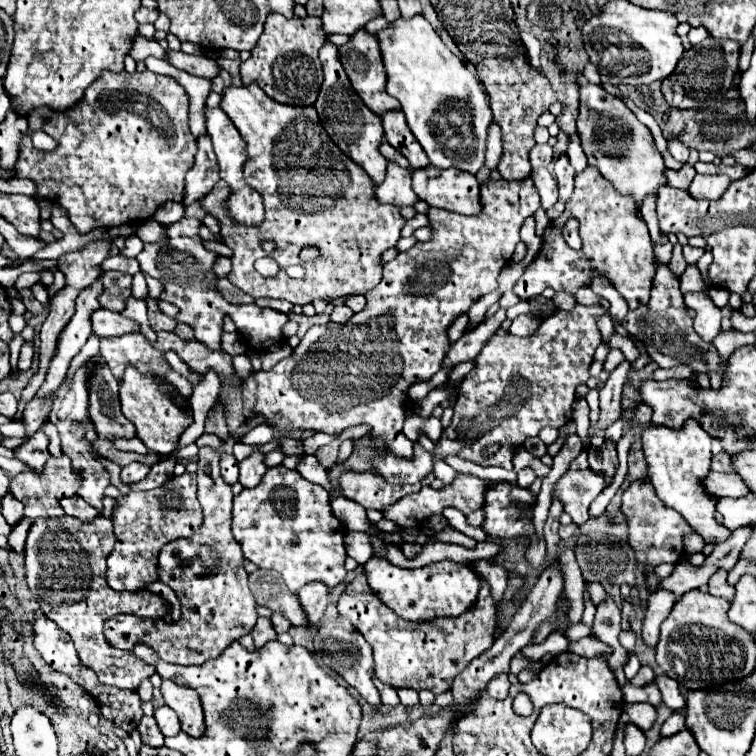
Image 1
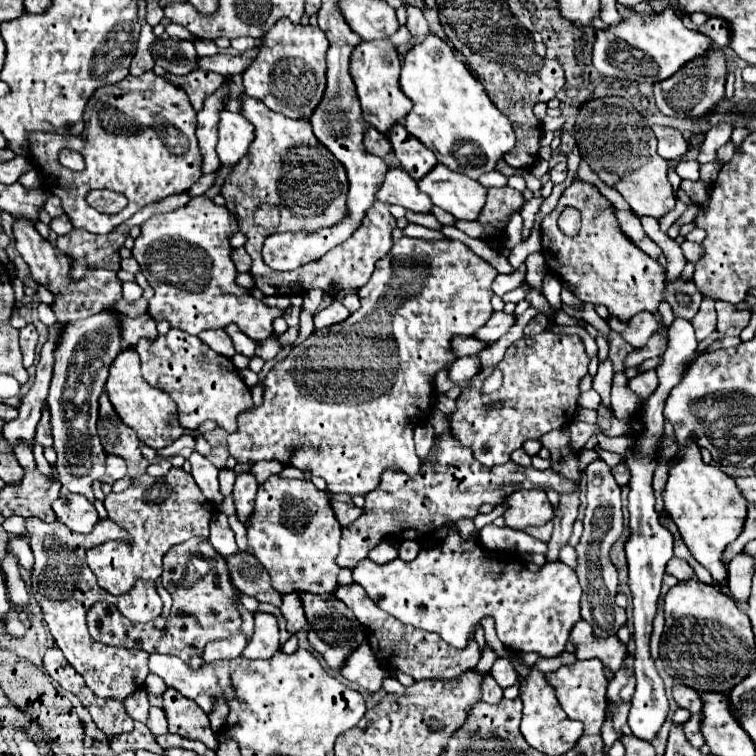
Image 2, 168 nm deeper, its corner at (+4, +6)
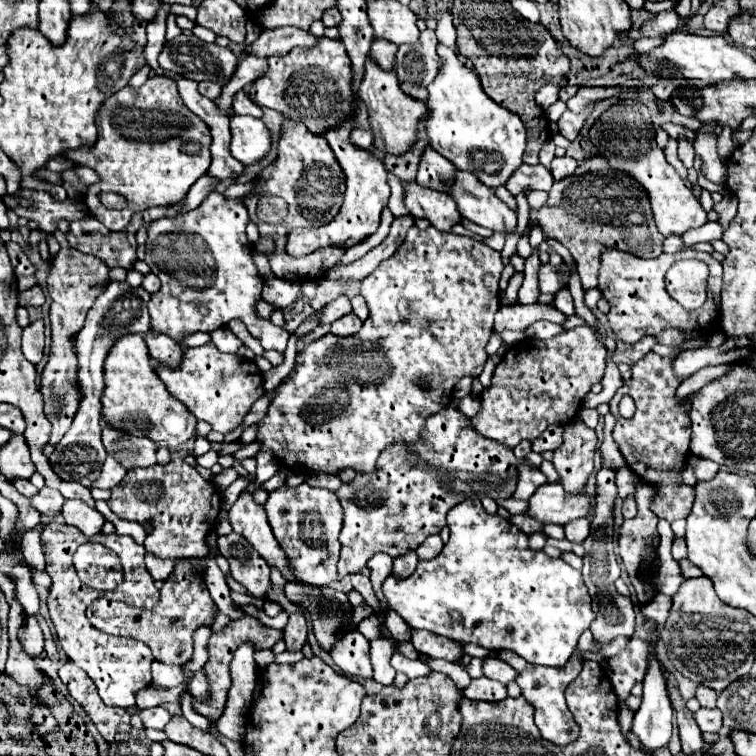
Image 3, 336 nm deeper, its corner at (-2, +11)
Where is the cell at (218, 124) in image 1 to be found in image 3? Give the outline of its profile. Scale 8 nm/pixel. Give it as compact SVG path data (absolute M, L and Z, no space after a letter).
M236 115L230 121L232 143L230 153L242 165L252 165L262 161L270 151L270 129L262 123L262 119Z

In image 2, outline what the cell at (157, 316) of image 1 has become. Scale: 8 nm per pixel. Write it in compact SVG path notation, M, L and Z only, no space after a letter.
M118 314L118 326L122 326L124 344L136 344L140 338L156 338L156 324L150 314L142 314L138 318L130 318L126 314Z

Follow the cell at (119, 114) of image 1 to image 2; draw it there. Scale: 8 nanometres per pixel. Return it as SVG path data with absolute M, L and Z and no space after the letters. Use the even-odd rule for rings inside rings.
M144 72L140 76L128 74L114 86L102 86L102 90L96 90L86 104L84 124L80 136L58 132L28 134L30 160L42 174L44 190L62 200L62 208L74 228L108 234L146 204L160 202L172 194L182 194L202 176L202 154L194 136L196 110L192 108L188 94L164 76L156 76L154 72ZM62 146L84 156L86 168L82 172L64 168L58 162ZM98 188L124 194L128 206L114 216L100 214L86 202L88 192Z

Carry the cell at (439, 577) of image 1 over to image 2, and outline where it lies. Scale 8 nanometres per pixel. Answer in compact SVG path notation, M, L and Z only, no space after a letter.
M472 520L456 522L456 528L448 530L448 536L432 548L422 548L420 554L404 562L400 558L376 564L370 558L364 558L354 568L354 582L360 584L368 596L388 614L398 618L404 624L436 632L450 646L464 648L468 634L474 632L482 616L492 616L496 620L496 632L500 642L512 652L540 652L542 656L558 656L568 642L572 626L580 620L580 598L582 588L578 584L576 572L562 562L544 564L538 572L530 572L526 562L514 552L490 552L478 542L478 530Z

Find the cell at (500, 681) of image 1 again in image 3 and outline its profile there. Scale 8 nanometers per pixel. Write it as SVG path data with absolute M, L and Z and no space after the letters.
M488 677L472 679L472 683L464 689L464 697L472 701L502 701L508 697L506 687L498 681L492 681Z

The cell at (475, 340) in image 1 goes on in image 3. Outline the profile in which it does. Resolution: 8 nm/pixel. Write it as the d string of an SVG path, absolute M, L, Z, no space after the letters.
M512 305L512 307L500 307L494 317L494 331L502 333L506 329L512 331L526 331L526 327L538 319L548 319L556 325L562 325L566 321L566 315L558 311L554 305Z

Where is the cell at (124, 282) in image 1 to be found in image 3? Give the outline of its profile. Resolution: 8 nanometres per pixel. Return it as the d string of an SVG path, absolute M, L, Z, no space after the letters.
M60 249L56 259L52 259L52 269L48 275L48 293L52 297L50 321L52 321L52 347L50 359L42 371L40 393L44 397L44 415L52 423L50 445L56 445L64 433L70 429L76 409L80 407L80 391L76 389L76 353L72 353L72 333L78 333L84 327L84 317L96 297L110 283L108 267L76 249Z

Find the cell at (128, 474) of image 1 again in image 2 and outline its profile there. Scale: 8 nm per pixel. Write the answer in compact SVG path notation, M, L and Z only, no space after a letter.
M108 456L108 464L106 464L106 474L100 478L102 484L114 484L116 480L126 476L126 462L120 456Z

